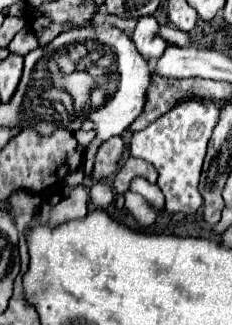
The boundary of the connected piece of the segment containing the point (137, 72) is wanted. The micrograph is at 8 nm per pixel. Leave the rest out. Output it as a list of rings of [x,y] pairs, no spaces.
[[[109,26],[109,28],[79,28],[79,30],[69,30],[69,32],[63,32],[59,34],[53,42],[49,42],[47,46],[43,48],[35,48],[33,52],[29,52],[24,56],[23,70],[34,70],[36,63],[49,56],[49,52],[61,48],[61,46],[67,46],[69,42],[83,42],[83,40],[95,40],[95,42],[101,42],[101,44],[107,44],[113,54],[115,54],[115,62],[117,62],[117,72],[119,72],[119,86],[117,86],[117,92],[111,100],[105,102],[105,106],[101,106],[99,110],[91,112],[91,122],[95,124],[95,130],[97,130],[97,138],[91,142],[91,147],[87,147],[85,152],[85,160],[83,170],[86,176],[90,176],[93,171],[95,154],[97,153],[98,146],[101,144],[101,140],[109,140],[113,136],[119,136],[123,134],[133,122],[135,118],[141,114],[141,110],[145,108],[145,92],[149,90],[149,82],[151,82],[150,67],[148,62],[142,58],[138,53],[137,48],[133,46],[133,38],[115,28],[115,26]]]

